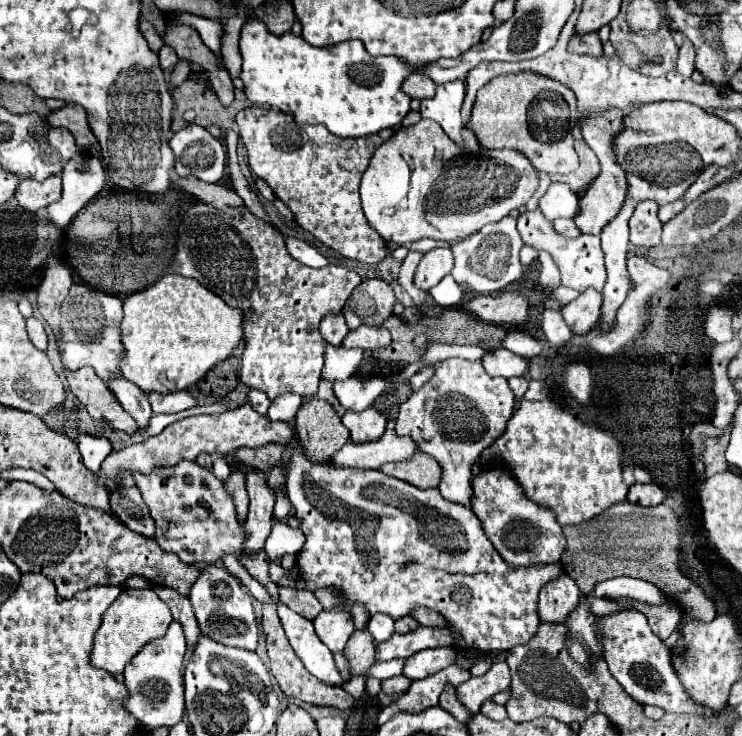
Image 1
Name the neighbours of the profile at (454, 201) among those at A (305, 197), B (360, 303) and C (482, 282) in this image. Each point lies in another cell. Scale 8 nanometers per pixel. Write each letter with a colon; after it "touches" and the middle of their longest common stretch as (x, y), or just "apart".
A: touches (359, 192)
B: apart
C: touches (479, 230)

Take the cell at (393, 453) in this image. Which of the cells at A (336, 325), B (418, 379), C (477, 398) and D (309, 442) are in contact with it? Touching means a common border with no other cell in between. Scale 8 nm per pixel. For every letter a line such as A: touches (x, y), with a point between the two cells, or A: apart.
A: apart
B: apart
C: touches (408, 436)
D: touches (339, 448)

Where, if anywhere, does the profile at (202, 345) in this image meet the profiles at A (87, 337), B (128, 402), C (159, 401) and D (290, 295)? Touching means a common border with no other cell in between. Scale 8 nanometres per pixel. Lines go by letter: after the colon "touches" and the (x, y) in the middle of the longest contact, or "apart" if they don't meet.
A: touches (120, 336)
B: touches (133, 383)
C: touches (168, 392)
D: touches (217, 295)

